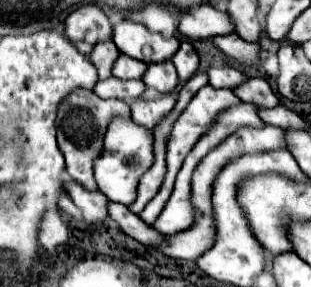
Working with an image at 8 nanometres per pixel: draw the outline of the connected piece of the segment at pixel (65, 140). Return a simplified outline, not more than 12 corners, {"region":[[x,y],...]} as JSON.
{"region":[[76,89],[58,109],[58,147],[72,181],[98,189],[104,131],[128,103]]}

